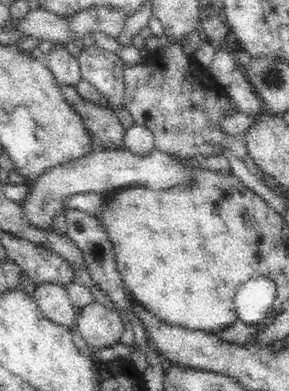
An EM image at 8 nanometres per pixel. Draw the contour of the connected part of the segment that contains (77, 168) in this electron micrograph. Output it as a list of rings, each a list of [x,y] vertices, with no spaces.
[[[127,147],[123,149],[97,149],[92,153],[80,156],[73,162],[57,165],[28,185],[28,195],[20,205],[24,207],[24,217],[32,222],[33,226],[51,228],[53,218],[59,212],[65,211],[63,202],[83,192],[111,191],[121,187],[147,187],[153,190],[173,189],[187,184],[187,174],[193,172],[191,166],[179,164],[171,153],[153,150],[145,155],[131,153]]]

